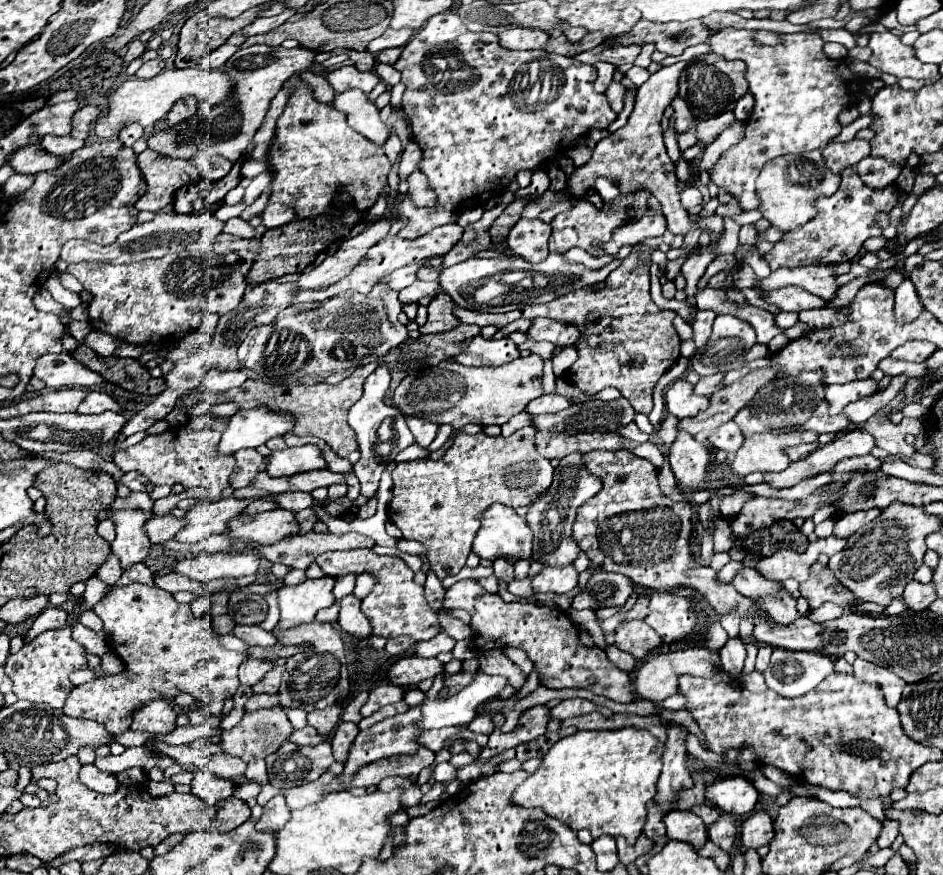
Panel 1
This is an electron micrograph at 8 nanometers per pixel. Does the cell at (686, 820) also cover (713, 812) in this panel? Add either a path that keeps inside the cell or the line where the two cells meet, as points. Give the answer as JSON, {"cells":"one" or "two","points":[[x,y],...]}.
{"cells":"two","points":[[690,810],[693,811],[695,815],[698,815],[704,821],[704,824],[706,826]]}

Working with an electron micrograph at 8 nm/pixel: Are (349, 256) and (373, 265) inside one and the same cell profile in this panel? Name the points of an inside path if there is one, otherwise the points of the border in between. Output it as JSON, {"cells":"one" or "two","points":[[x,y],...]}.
{"cells":"two","points":[[338,282],[347,275],[350,275],[351,271],[364,261],[369,249],[373,245],[378,245],[379,241],[383,240]]}

